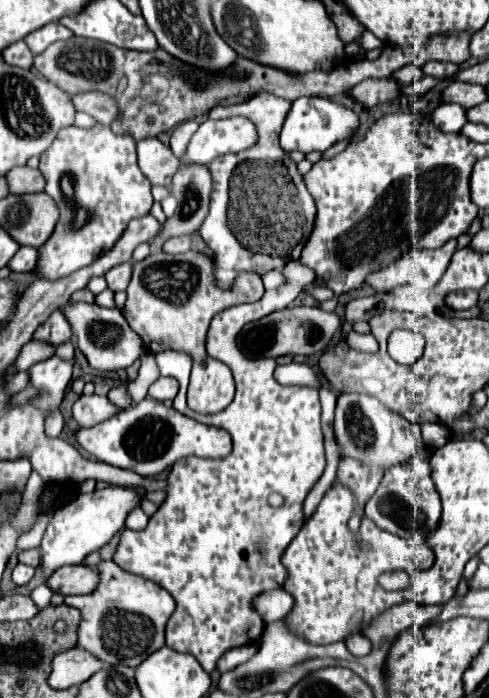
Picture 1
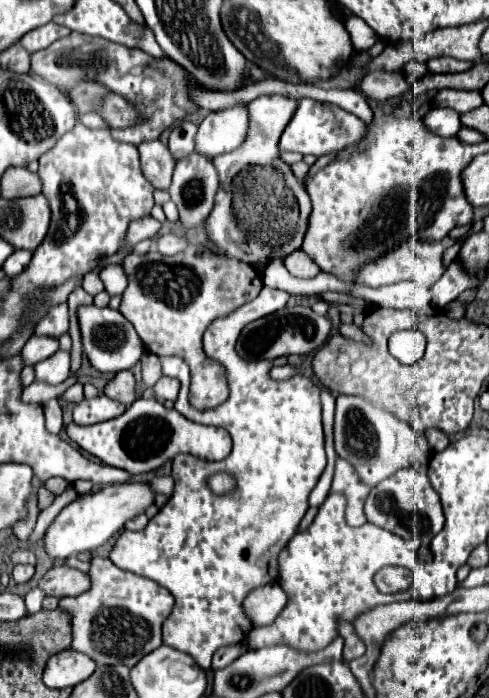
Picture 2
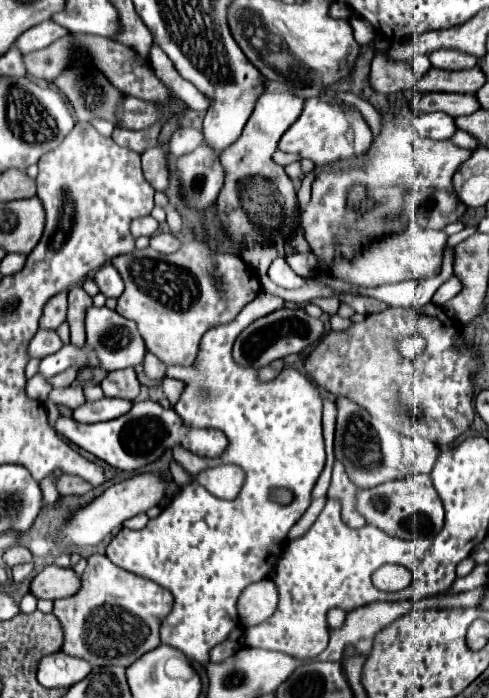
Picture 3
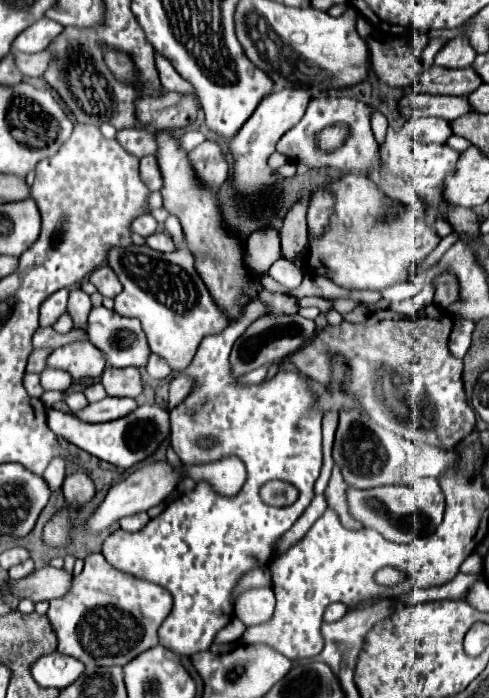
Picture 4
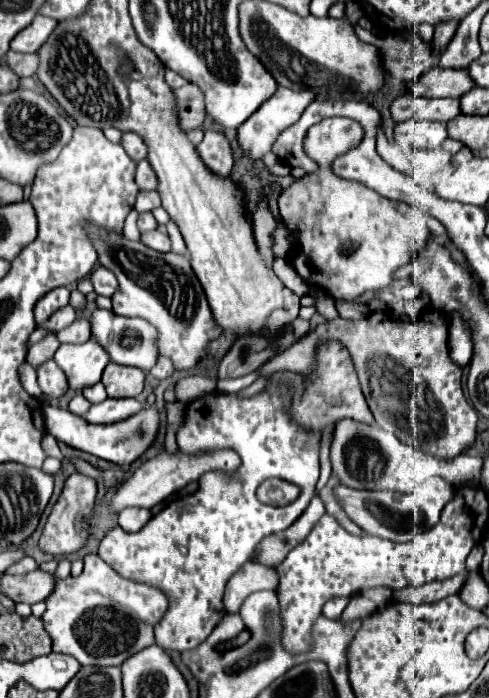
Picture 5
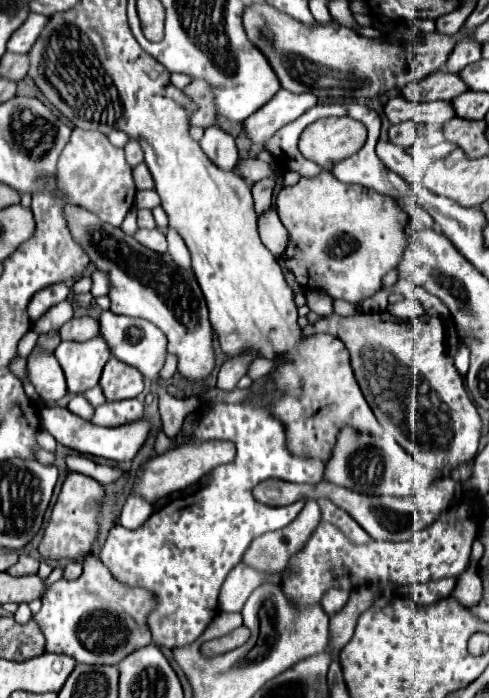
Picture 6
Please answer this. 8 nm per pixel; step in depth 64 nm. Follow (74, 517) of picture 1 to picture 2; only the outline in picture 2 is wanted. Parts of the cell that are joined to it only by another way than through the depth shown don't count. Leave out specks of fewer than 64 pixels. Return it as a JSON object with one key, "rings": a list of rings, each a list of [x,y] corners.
{"rings":[[[124,482],[124,484],[108,484],[106,488],[98,490],[96,494],[80,496],[70,502],[50,524],[46,530],[44,546],[54,562],[64,562],[68,556],[76,556],[80,552],[88,552],[92,548],[102,546],[108,538],[122,530],[124,524],[142,514],[150,504],[154,504],[154,490],[146,482]]]}

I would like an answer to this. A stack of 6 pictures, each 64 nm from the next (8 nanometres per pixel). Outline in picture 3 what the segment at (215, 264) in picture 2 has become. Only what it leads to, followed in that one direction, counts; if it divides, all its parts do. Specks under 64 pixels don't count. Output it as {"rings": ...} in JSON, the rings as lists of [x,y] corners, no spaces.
{"rings":[[[194,240],[184,242],[172,254],[162,254],[152,248],[118,254],[112,258],[112,264],[126,284],[126,290],[118,298],[116,312],[138,324],[146,348],[168,366],[194,364],[204,332],[234,320],[262,290],[258,276],[240,256],[216,252],[204,242]]]}

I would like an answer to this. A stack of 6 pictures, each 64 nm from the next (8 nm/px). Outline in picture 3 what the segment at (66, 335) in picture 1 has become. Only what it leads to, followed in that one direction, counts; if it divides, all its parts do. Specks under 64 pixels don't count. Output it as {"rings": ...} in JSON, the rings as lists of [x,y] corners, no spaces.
{"rings":[[[60,292],[52,296],[52,300],[48,300],[40,318],[40,328],[56,330],[66,320],[66,294],[68,292]]]}

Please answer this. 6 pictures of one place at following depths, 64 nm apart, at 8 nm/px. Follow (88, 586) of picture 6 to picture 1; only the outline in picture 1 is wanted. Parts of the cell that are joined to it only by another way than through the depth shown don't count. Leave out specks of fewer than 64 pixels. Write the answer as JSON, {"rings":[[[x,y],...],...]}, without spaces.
{"rings":[[[102,560],[96,570],[100,582],[94,592],[64,598],[64,604],[80,610],[78,648],[84,648],[104,664],[136,668],[146,656],[164,646],[164,628],[176,608],[174,598],[162,586],[136,574],[128,574],[112,560]]]}

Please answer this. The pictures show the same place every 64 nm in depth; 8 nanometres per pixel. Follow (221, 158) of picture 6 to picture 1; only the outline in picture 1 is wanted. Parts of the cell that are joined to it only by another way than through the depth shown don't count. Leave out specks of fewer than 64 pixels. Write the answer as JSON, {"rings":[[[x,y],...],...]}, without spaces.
{"rings":[[[182,162],[180,168],[178,168],[178,172],[172,178],[170,190],[172,190],[172,196],[176,198],[176,202],[178,202],[178,208],[176,208],[176,214],[162,224],[162,232],[150,244],[152,252],[158,252],[168,236],[192,234],[192,232],[196,232],[200,228],[200,224],[204,222],[204,218],[208,216],[210,194],[212,194],[212,174],[208,170],[208,166],[204,166],[204,164],[184,164]]]}

